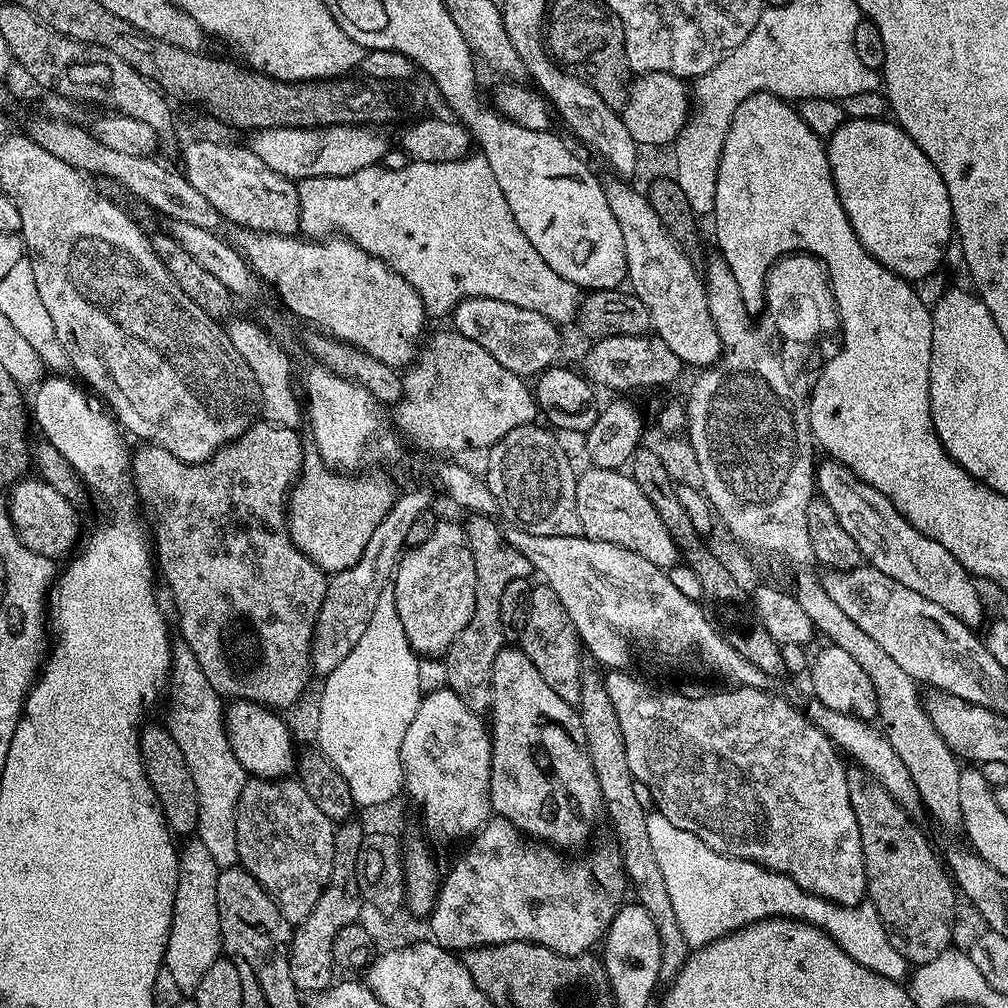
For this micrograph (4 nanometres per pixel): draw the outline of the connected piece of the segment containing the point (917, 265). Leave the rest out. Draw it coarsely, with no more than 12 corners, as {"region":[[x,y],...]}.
{"region":[[888,118],[826,147],[842,210],[917,282],[954,236],[934,162]]}

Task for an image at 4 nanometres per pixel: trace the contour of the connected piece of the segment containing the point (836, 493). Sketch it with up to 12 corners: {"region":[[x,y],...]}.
{"region":[[831,458],[816,492],[861,557],[963,624],[977,581],[886,494]]}

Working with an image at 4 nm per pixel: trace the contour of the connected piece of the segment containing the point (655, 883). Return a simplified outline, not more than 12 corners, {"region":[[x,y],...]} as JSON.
{"region":[[599,667],[578,711],[635,903],[650,914],[671,982],[690,949],[634,798],[626,742]]}

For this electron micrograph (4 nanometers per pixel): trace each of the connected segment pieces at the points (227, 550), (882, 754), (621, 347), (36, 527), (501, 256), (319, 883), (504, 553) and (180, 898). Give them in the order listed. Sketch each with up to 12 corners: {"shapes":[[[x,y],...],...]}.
{"shapes":[[[295,428],[134,452],[183,641],[222,698],[313,679],[329,577]],[[809,698],[802,711],[909,814],[920,794],[875,723]],[[659,336],[595,341],[582,372],[604,388],[656,388],[685,371]],[[39,478],[17,480],[8,513],[34,554],[67,557],[77,505]],[[483,154],[300,189],[429,317],[466,298],[577,319]],[[296,778],[249,779],[239,863],[289,924],[314,910],[337,825]],[[469,515],[474,614],[448,648],[447,687],[492,706],[502,590],[533,571],[490,516]],[[198,838],[180,852],[163,967],[195,993],[221,959],[221,868]]]}

